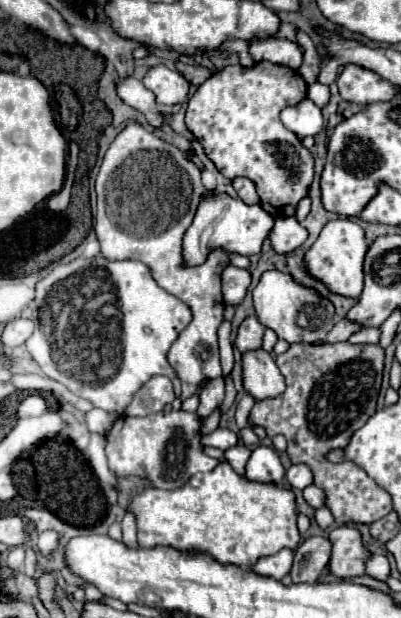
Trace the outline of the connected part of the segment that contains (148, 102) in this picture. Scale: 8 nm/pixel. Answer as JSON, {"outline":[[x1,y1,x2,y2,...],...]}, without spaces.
{"outline":[[132,76,116,78,114,86,116,86,116,94,122,98,124,104,140,110,152,128,162,128,164,114,158,110,154,94,146,90,138,78,132,78]]}

